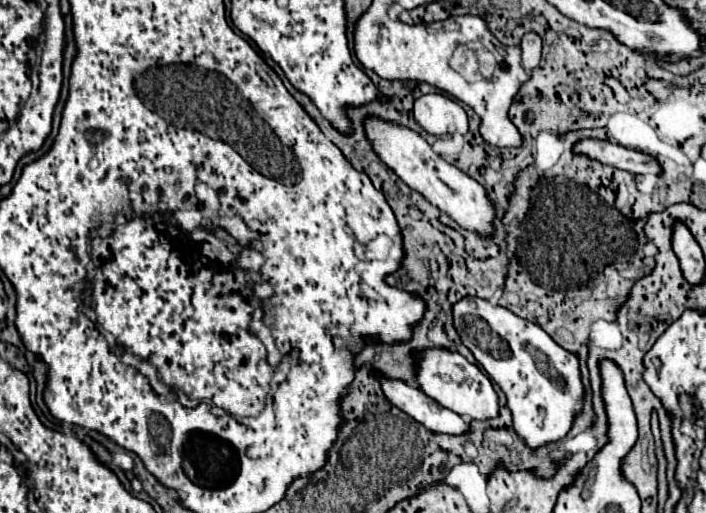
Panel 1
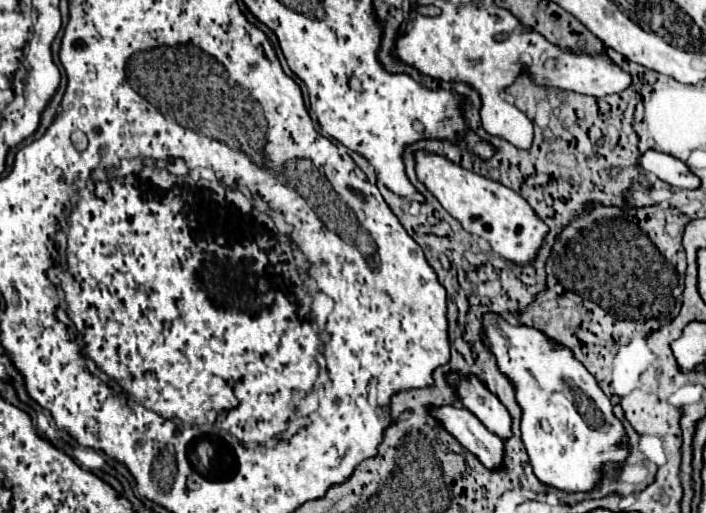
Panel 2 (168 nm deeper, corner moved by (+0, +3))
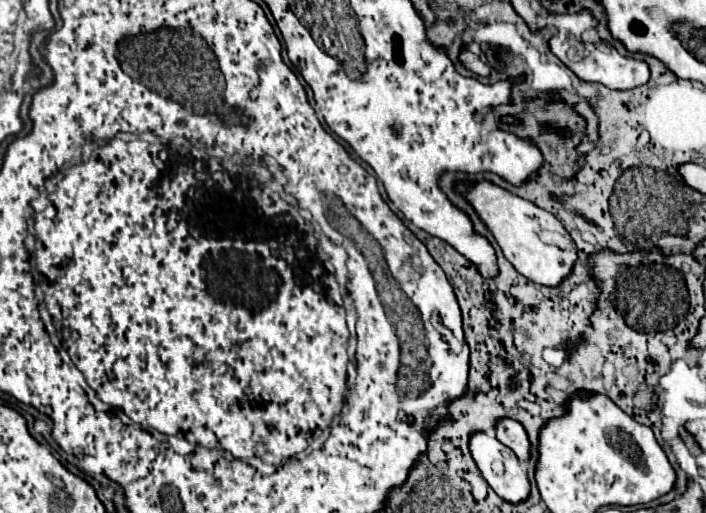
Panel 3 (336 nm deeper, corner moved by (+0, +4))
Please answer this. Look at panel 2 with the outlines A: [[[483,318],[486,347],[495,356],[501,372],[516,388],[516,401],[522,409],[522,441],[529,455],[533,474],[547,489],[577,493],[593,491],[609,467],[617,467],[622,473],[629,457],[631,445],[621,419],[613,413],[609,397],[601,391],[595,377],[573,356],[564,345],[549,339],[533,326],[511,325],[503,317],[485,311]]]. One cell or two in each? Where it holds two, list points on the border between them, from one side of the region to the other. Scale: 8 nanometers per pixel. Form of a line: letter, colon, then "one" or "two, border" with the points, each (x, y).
A: one

